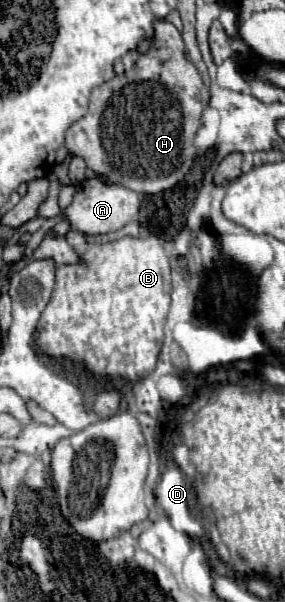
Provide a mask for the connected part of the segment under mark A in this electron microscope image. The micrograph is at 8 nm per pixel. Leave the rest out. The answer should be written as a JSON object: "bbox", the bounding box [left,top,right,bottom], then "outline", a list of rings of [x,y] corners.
{"bbox":[62,177,140,235],"outline":[[[94,177],[86,179],[80,187],[76,187],[72,203],[62,213],[70,221],[72,231],[78,231],[82,235],[100,235],[118,231],[126,223],[138,219],[138,209],[140,209],[140,195],[136,191],[130,191],[116,183],[104,183],[100,177]]]}

